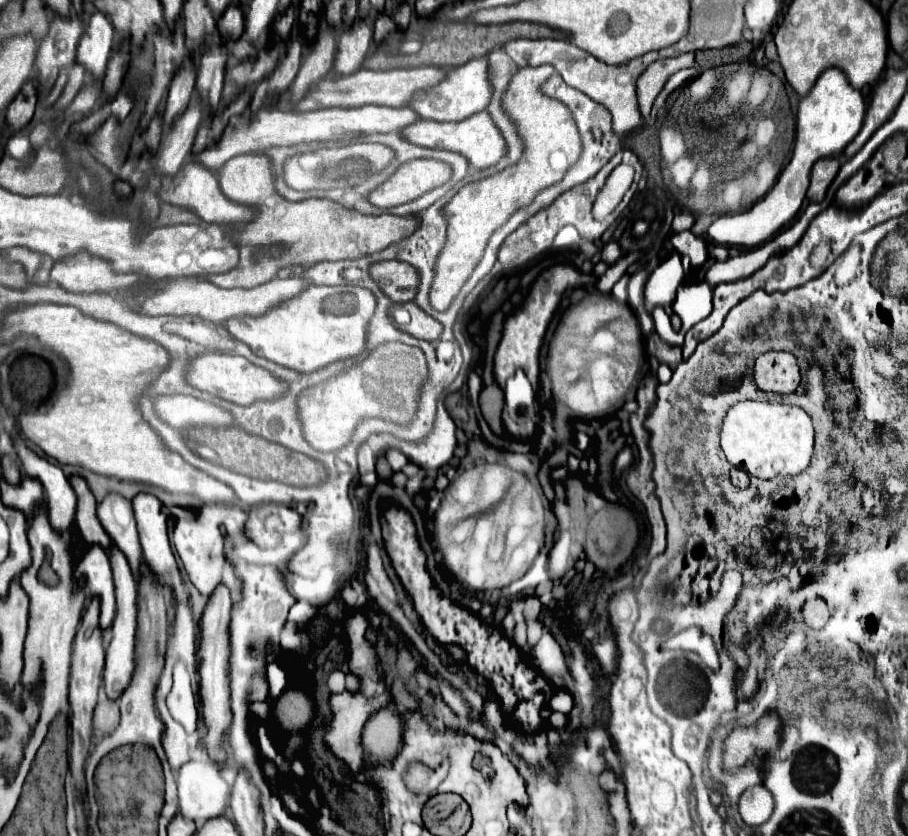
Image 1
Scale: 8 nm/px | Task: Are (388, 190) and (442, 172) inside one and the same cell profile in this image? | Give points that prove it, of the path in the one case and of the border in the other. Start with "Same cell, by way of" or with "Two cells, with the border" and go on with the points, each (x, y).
Same cell, by way of (413, 172)

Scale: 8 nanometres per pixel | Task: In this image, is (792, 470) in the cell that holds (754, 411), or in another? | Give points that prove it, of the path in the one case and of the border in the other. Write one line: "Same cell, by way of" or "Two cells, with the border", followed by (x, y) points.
Same cell, by way of (792, 468)

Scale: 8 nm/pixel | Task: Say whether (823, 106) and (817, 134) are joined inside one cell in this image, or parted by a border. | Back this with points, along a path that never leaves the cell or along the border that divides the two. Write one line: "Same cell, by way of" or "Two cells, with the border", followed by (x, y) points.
Same cell, by way of (821, 117), (825, 129)

